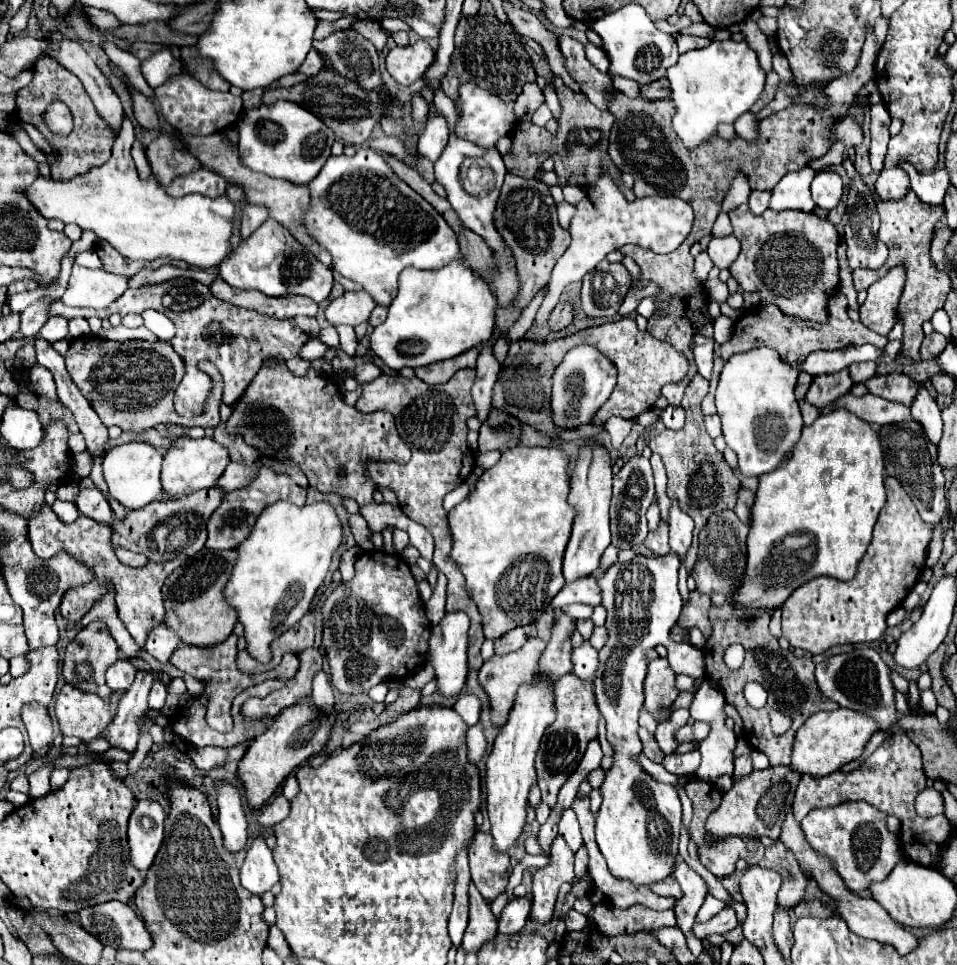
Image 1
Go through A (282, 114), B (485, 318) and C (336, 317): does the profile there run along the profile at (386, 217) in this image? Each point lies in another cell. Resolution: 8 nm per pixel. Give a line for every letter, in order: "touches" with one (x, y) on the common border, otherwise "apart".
A: touches (320, 170)
B: touches (418, 268)
C: touches (368, 295)

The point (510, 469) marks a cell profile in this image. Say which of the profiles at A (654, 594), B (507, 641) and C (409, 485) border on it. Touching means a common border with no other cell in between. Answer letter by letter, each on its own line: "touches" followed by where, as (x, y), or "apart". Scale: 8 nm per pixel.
A: apart
B: touches (507, 631)
C: touches (463, 578)

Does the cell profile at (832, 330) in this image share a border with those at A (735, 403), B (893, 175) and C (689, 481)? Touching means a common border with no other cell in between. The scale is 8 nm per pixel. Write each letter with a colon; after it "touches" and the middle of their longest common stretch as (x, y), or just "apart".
A: touches (746, 351)
B: apart
C: touches (704, 397)

